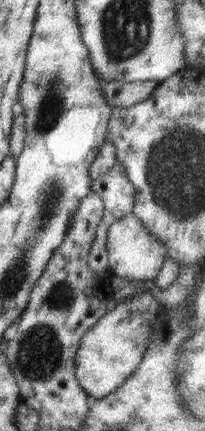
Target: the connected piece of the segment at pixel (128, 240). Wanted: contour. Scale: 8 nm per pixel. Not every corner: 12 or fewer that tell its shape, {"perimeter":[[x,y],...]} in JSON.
{"perimeter":[[130,213],[107,232],[108,277],[152,280],[167,248]]}

